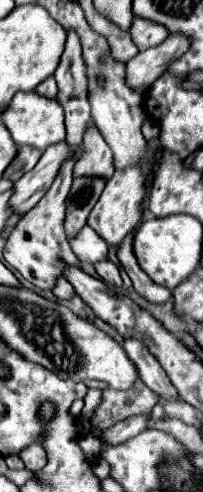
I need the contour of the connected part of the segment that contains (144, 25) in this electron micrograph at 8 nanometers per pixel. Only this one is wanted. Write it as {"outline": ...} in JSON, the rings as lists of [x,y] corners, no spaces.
{"outline":[[[139,16],[133,18],[129,32],[131,32],[133,42],[137,44],[139,50],[157,46],[169,36],[169,30],[163,28],[163,24],[153,24],[151,20],[145,20],[145,18],[139,18]]]}

